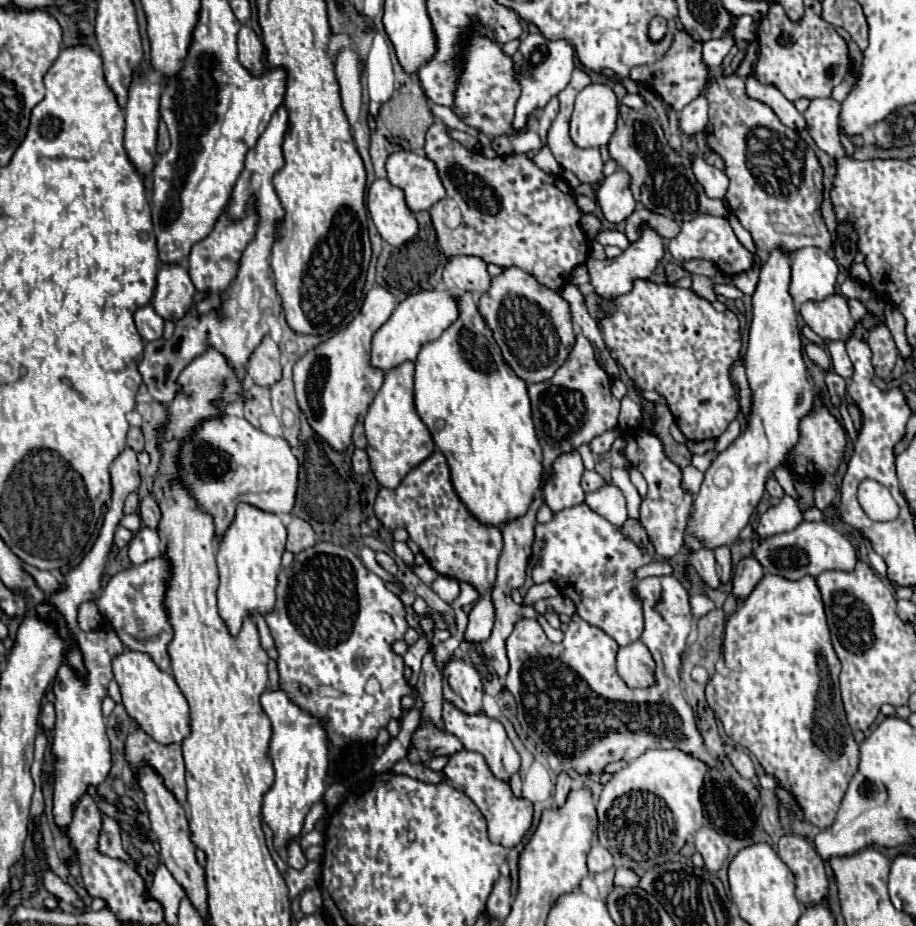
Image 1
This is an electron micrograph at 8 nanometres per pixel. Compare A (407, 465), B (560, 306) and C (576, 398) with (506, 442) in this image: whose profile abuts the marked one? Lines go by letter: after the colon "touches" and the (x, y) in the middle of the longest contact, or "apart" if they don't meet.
A: touches (417, 411)
B: touches (498, 344)
C: touches (535, 431)

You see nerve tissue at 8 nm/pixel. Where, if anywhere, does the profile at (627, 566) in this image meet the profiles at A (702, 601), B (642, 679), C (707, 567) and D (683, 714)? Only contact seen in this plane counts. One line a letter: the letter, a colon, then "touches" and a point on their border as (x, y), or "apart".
A: apart
B: touches (630, 644)
C: apart
D: touches (598, 628)

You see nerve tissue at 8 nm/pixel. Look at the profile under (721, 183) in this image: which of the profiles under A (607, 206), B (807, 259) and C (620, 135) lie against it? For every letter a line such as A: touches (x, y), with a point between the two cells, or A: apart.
A: apart
B: apart
C: touches (701, 184)

